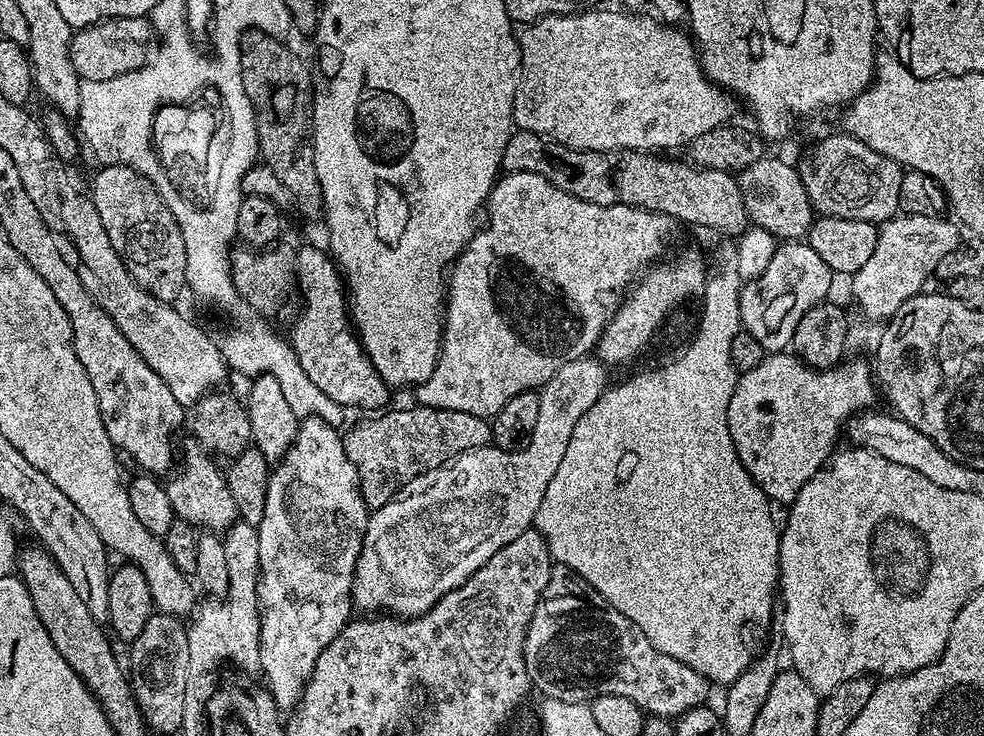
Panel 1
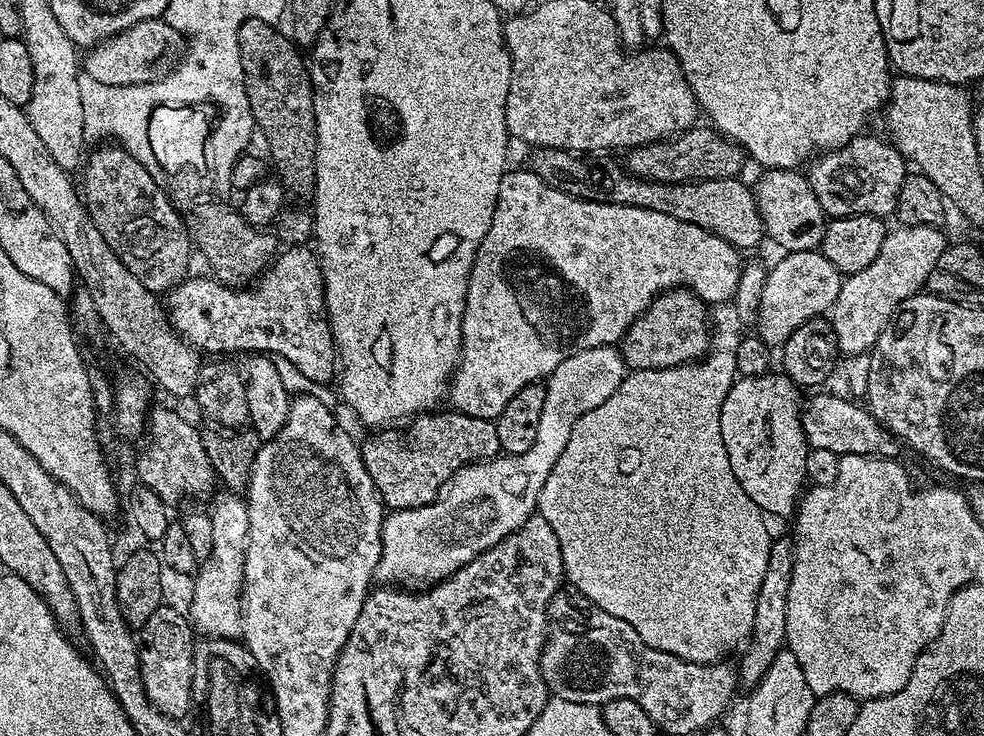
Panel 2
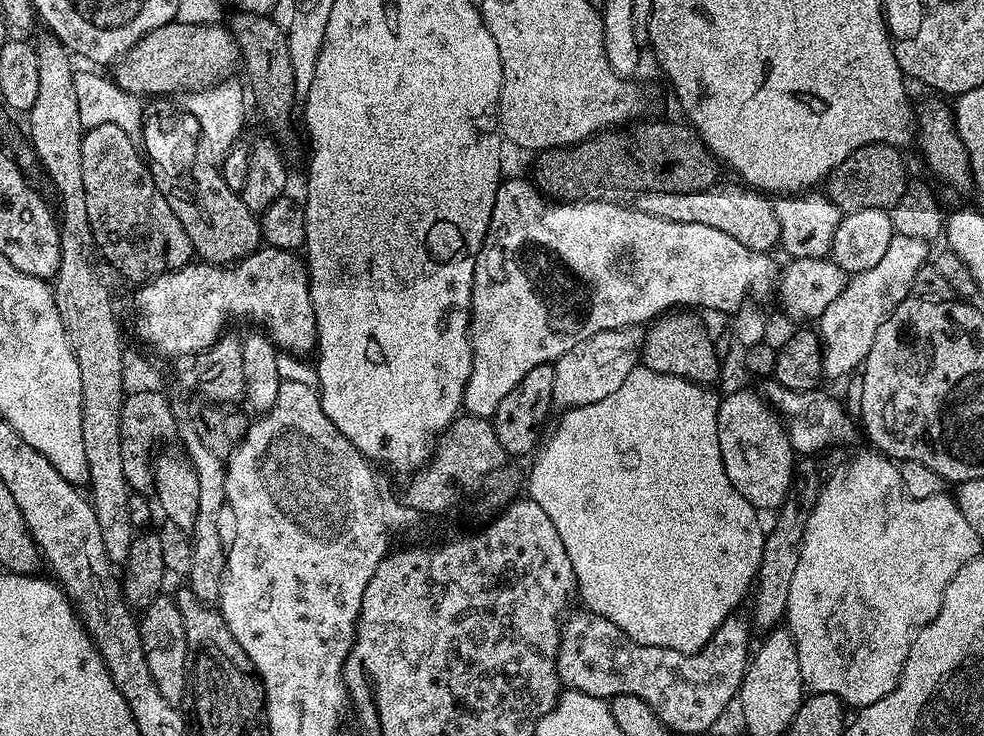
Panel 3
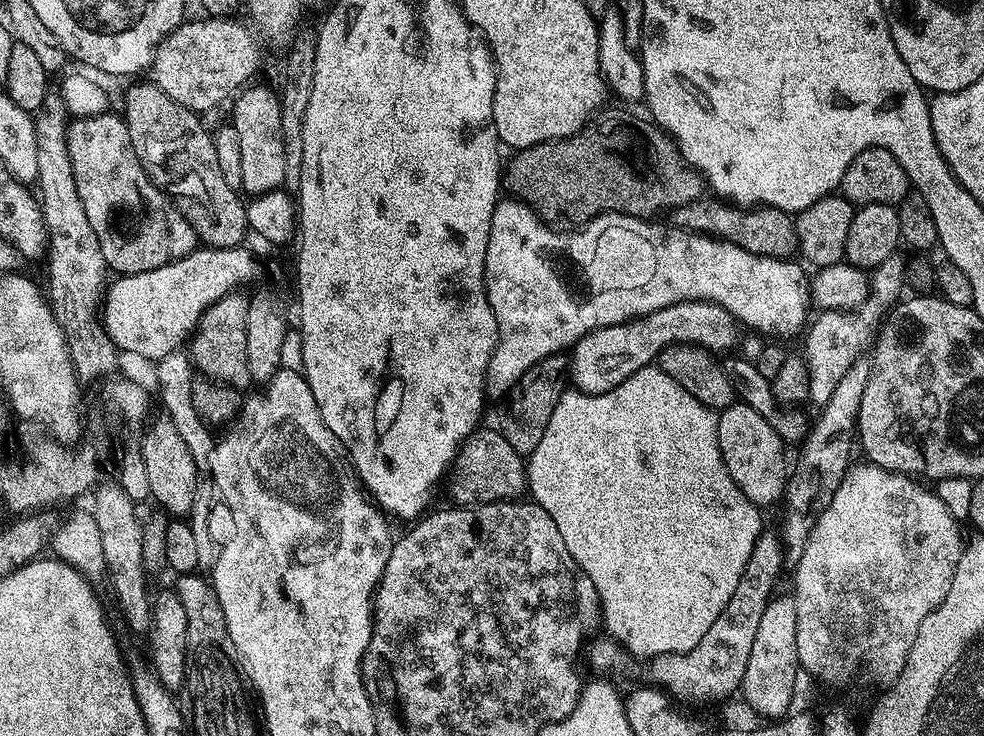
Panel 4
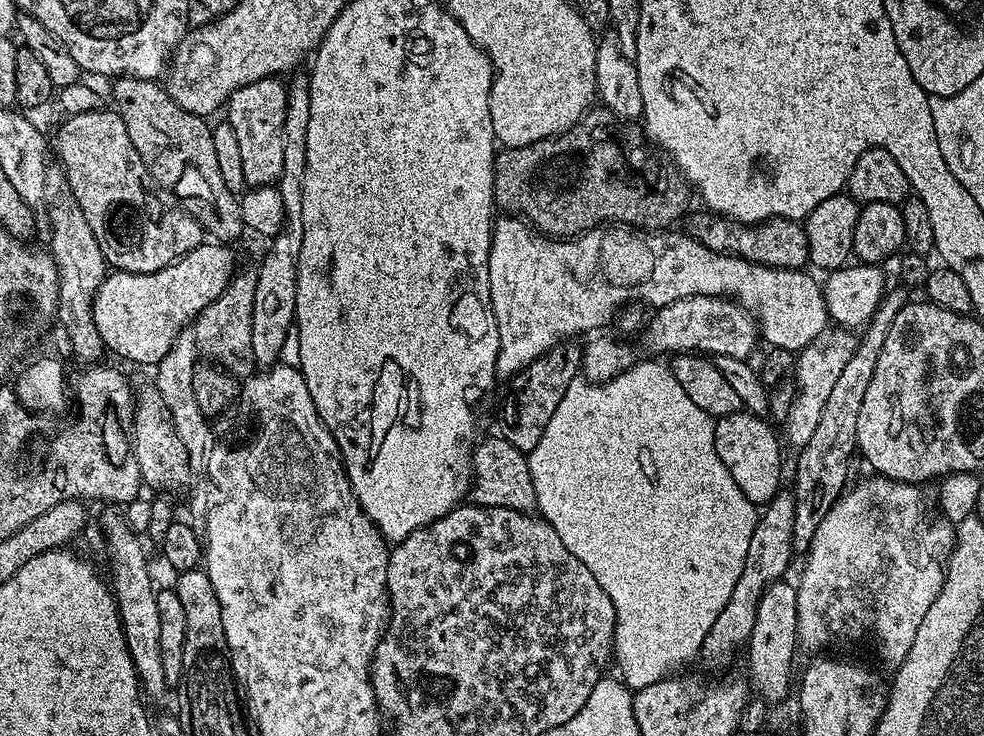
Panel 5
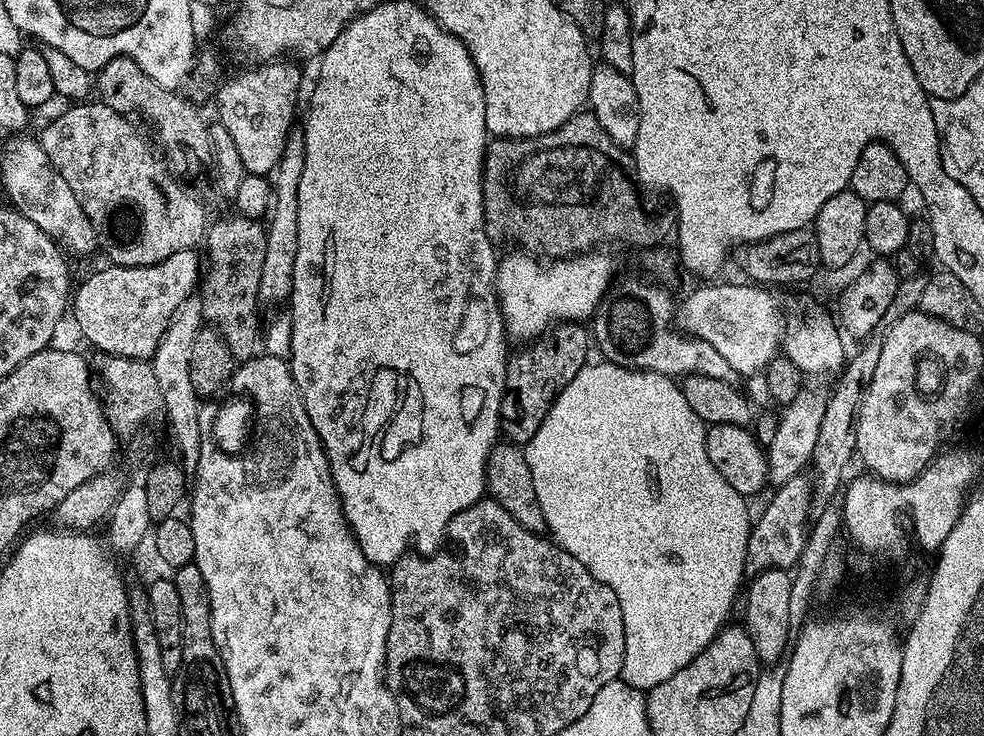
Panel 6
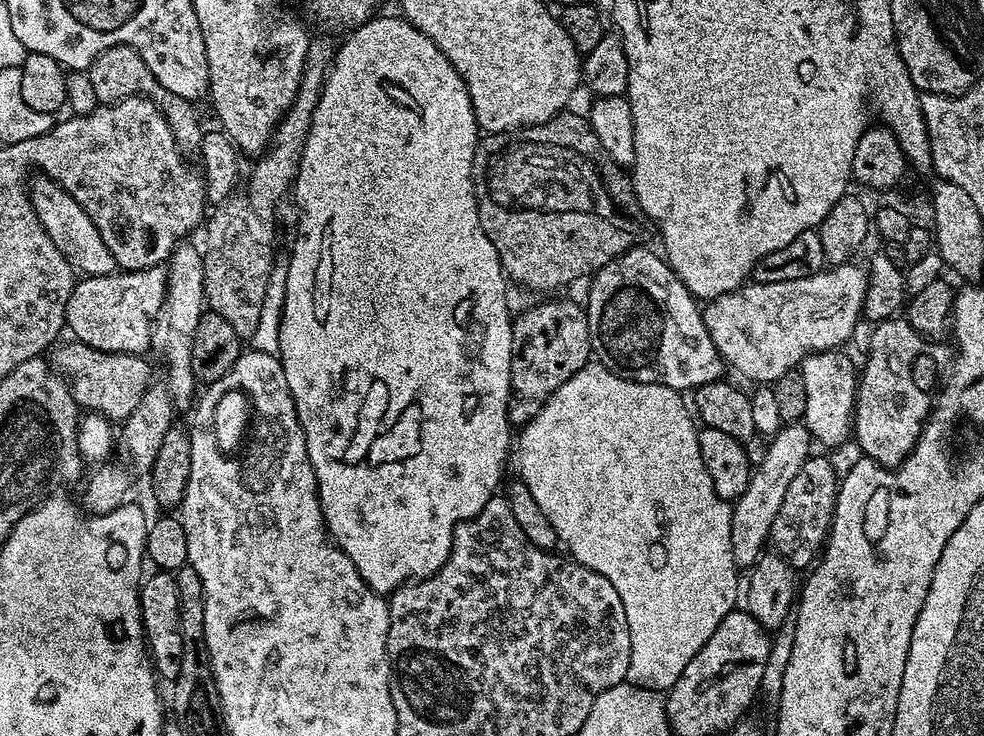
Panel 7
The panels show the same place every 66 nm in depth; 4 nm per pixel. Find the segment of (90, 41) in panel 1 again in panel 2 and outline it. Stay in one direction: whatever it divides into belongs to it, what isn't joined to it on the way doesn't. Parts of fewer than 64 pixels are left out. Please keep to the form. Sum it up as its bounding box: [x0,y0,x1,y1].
[82,18,182,86]

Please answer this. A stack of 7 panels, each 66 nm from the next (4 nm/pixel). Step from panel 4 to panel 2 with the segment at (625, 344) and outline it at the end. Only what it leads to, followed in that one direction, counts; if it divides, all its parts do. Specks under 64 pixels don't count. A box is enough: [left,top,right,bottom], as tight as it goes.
[375,347,626,590]

